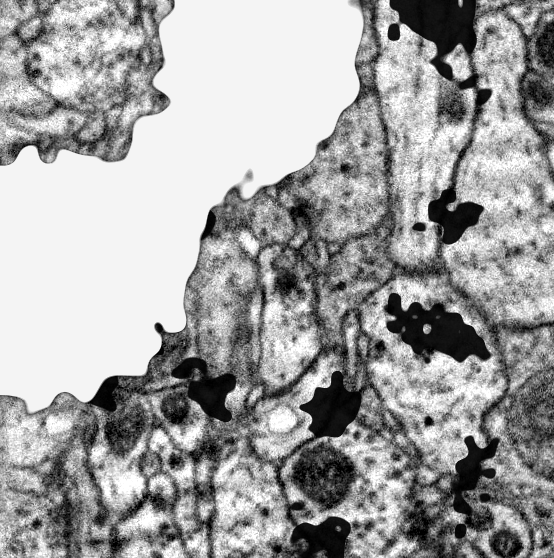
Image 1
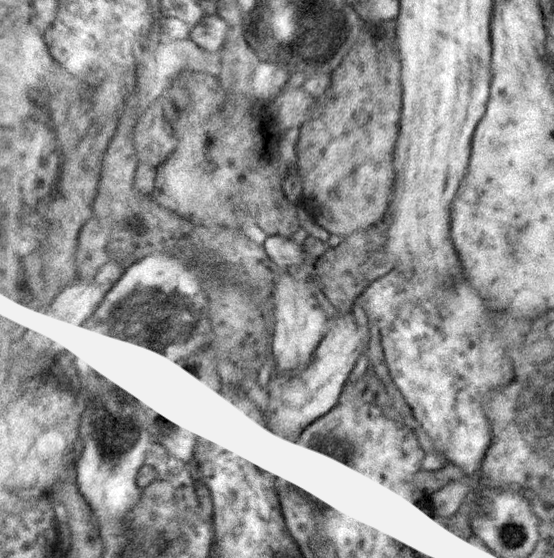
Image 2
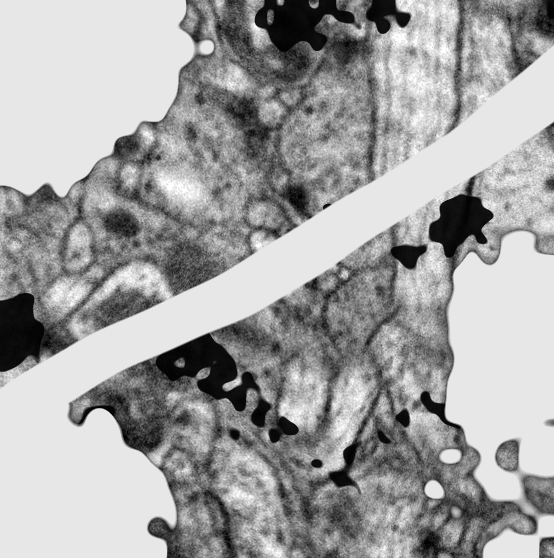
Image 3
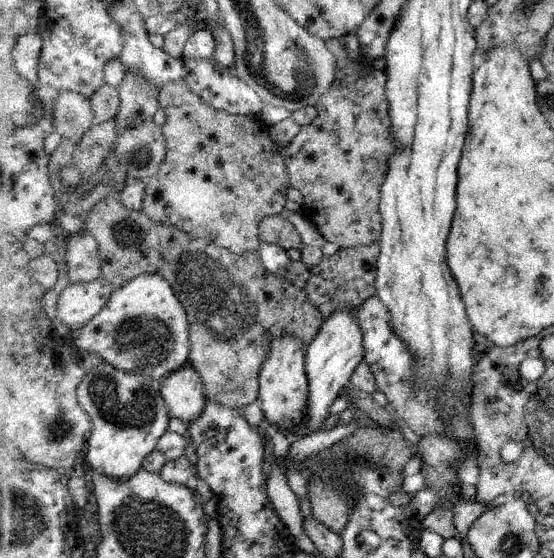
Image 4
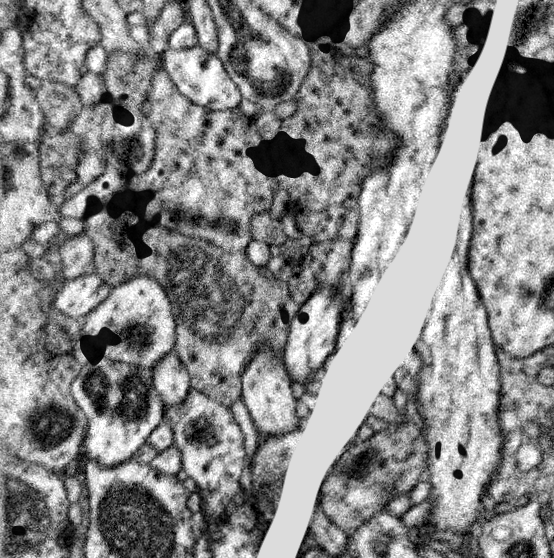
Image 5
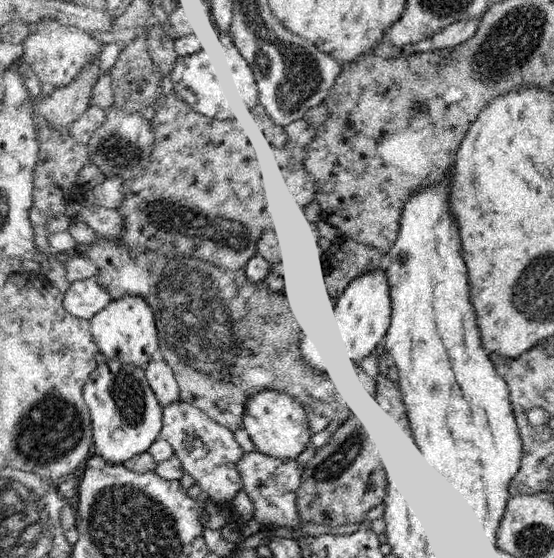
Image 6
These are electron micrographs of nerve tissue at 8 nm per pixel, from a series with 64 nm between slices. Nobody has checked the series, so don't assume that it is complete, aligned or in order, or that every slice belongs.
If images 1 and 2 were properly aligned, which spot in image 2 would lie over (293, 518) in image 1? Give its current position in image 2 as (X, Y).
(288, 528)

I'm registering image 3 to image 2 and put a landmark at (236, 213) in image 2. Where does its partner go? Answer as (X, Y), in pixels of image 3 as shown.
(224, 209)

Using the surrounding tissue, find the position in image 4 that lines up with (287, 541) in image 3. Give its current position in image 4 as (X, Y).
(268, 509)

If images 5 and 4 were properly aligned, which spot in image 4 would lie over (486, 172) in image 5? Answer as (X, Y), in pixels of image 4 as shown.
(470, 166)

